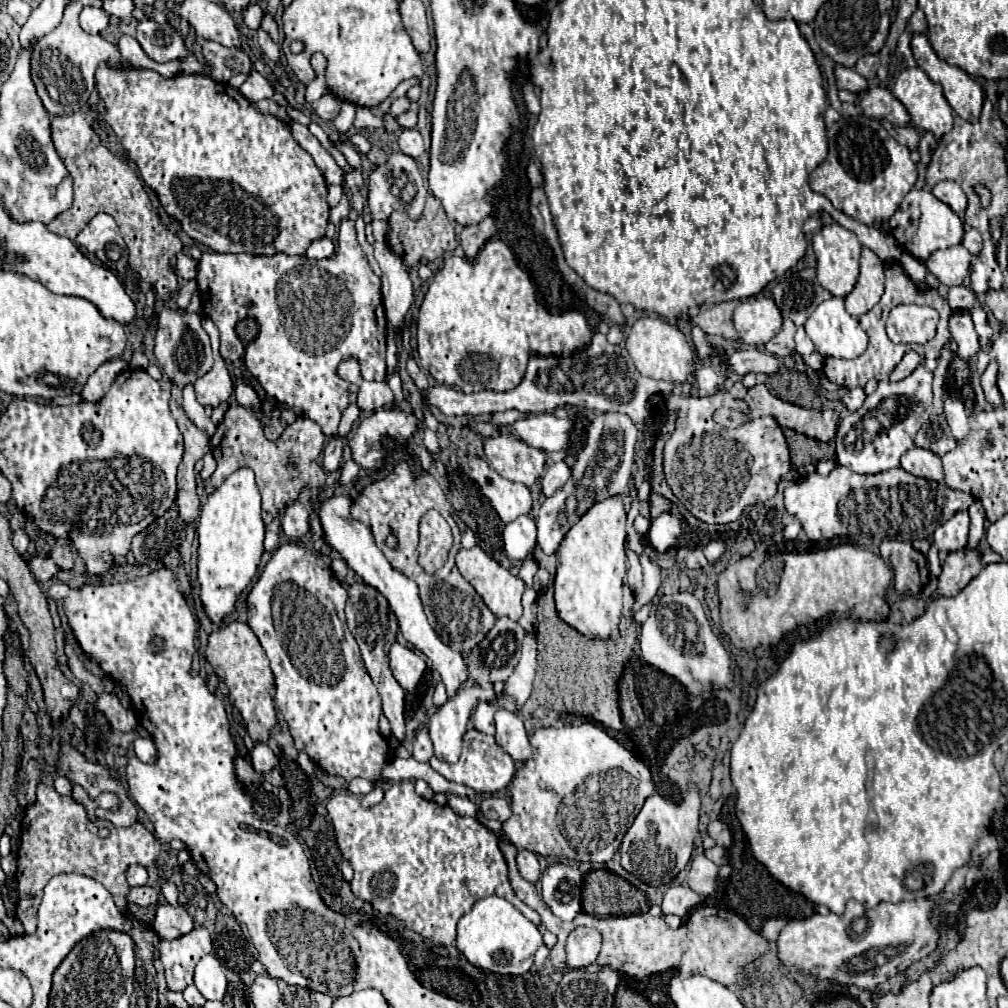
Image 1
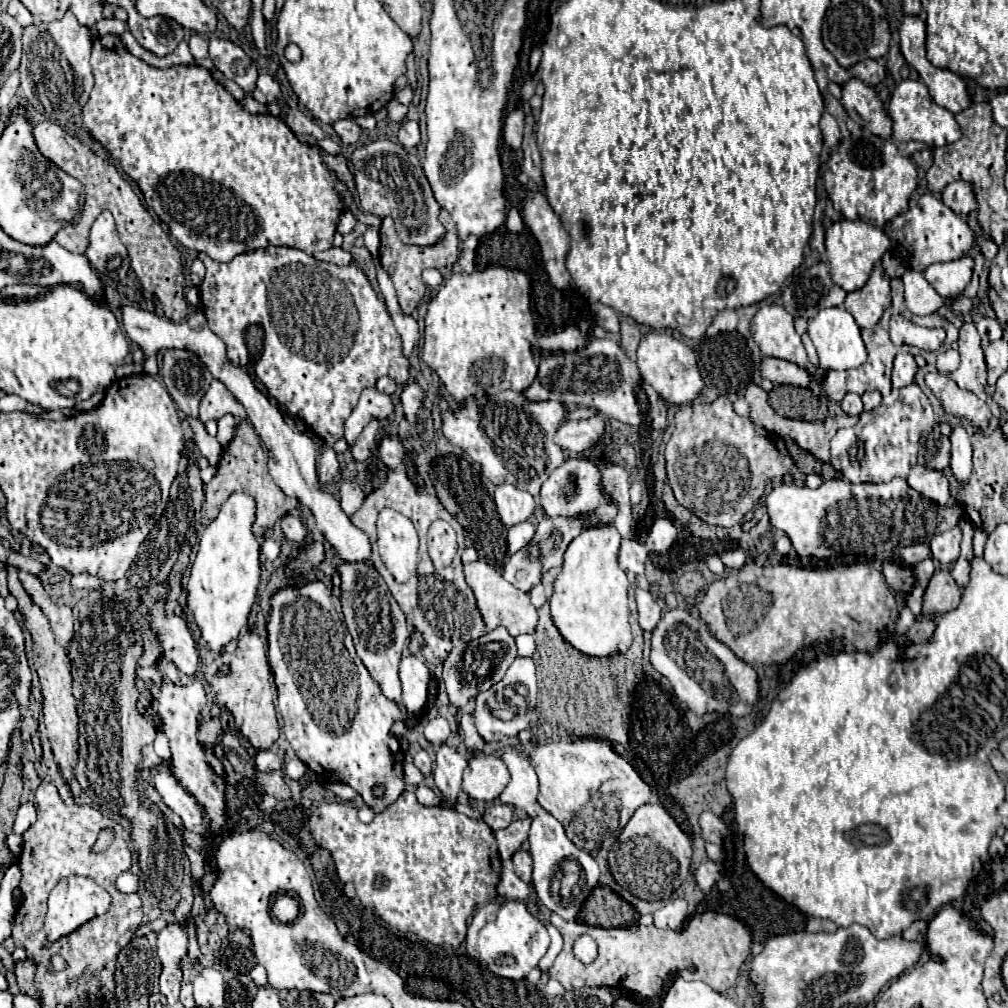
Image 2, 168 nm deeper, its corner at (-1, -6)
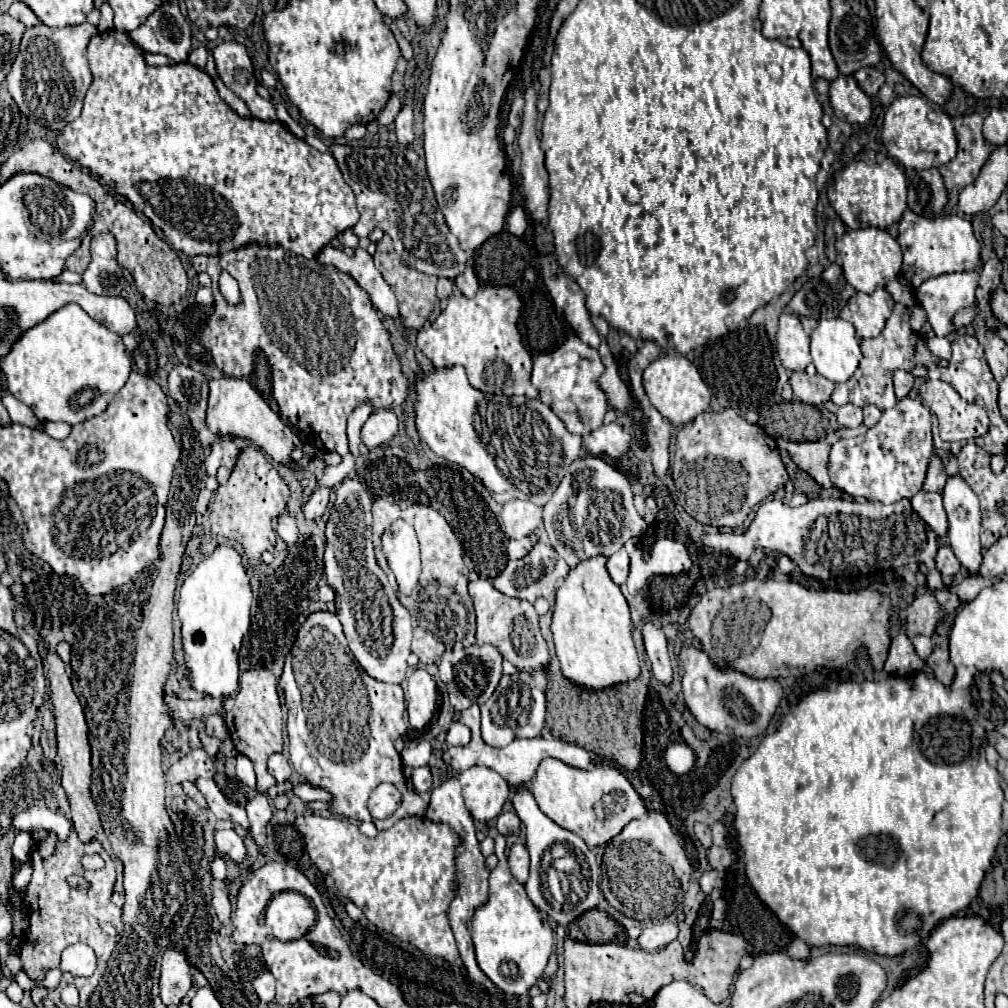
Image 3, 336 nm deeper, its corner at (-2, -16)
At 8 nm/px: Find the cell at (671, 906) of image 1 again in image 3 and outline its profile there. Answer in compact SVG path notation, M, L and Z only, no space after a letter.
M656 922L656 924L648 924L642 928L642 934L638 936L636 944L646 950L646 952L654 952L664 948L666 944L670 944L672 940L676 940L678 936L678 926L672 922Z

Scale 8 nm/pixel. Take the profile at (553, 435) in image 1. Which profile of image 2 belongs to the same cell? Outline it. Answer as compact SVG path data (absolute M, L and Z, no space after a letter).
M587 418L587 420L565 420L563 426L555 432L555 444L567 452L583 452L593 446L605 432L603 418Z

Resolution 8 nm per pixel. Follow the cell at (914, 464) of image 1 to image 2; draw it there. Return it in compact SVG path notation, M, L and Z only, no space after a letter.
M913 466L909 476L907 476L907 484L917 490L919 494L923 494L925 498L945 506L949 502L949 482L945 478L943 472L939 470L927 470L927 466Z

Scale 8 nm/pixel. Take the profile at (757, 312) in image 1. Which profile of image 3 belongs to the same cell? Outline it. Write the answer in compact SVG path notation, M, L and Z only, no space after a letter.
M784 312L778 330L778 356L788 370L804 370L810 360L810 338L796 314Z

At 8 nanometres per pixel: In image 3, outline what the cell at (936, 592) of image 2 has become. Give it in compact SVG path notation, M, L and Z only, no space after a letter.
M932 592L914 598L914 602L898 612L898 618L906 622L906 636L912 640L914 636L932 636L938 620L942 618L940 606Z

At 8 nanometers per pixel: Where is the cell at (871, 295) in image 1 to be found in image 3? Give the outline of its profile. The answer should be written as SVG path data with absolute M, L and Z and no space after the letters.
M878 288L874 294L856 292L842 308L840 318L848 320L854 326L856 336L862 340L878 336L882 332L886 320L892 314L892 308L894 298L884 288Z

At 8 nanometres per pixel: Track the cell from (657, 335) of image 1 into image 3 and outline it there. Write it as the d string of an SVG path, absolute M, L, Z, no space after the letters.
M662 356L656 362L652 362L644 370L644 388L646 388L646 394L648 394L650 402L656 406L656 410L664 418L668 418L674 426L688 424L698 414L706 412L706 408L710 406L710 398L712 398L710 388L704 384L700 372L684 356L672 356L672 358Z

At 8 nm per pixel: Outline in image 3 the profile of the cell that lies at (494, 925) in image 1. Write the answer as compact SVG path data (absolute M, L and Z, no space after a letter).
M498 834L494 841L499 862L490 872L490 896L486 904L474 912L472 940L482 972L506 994L522 996L528 994L548 964L554 946L554 930L550 924L544 924L540 910L528 900L524 886L510 874L505 854L506 837Z

